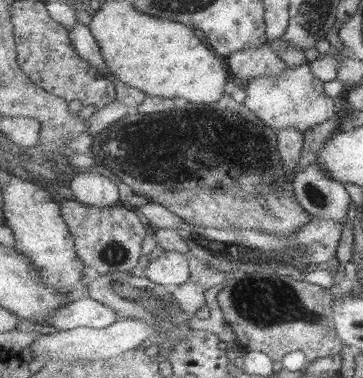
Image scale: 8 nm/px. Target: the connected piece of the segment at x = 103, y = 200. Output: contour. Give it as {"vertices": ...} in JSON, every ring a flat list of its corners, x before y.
{"vertices":[[82,172,73,177,70,188,77,202,91,207,114,207,120,204,118,185,96,172]]}

